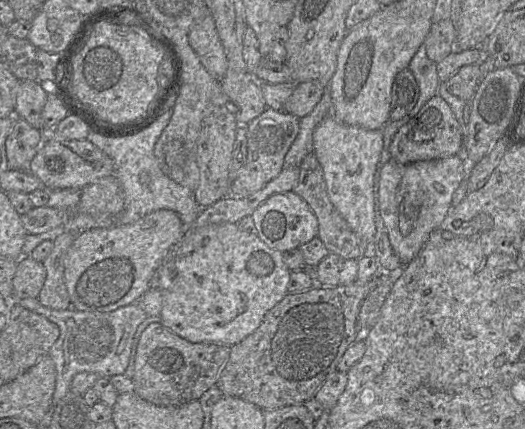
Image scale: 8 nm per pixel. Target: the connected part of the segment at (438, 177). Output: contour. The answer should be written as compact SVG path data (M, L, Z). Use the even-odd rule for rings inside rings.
M458 155L407 165L390 159L383 165L378 185L378 210L385 220L391 245L404 265L418 255L430 234L443 222L463 178L463 163Z

